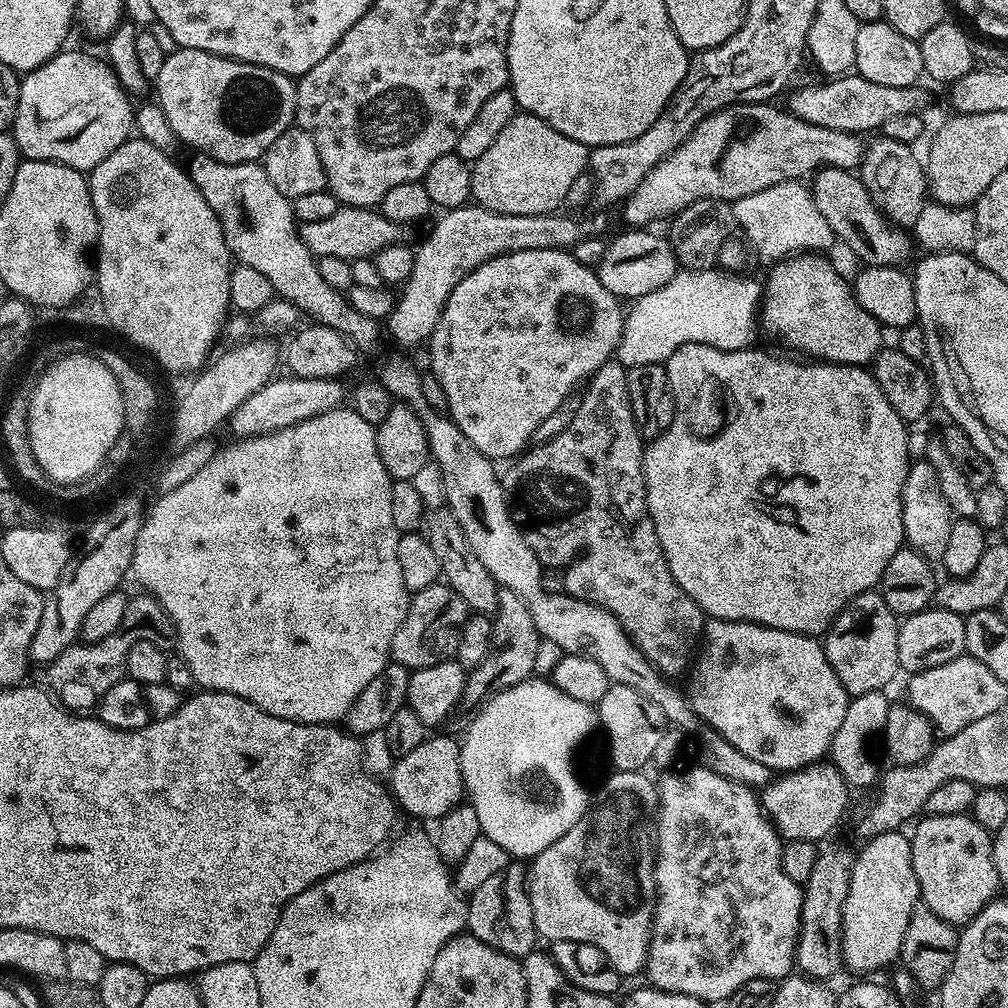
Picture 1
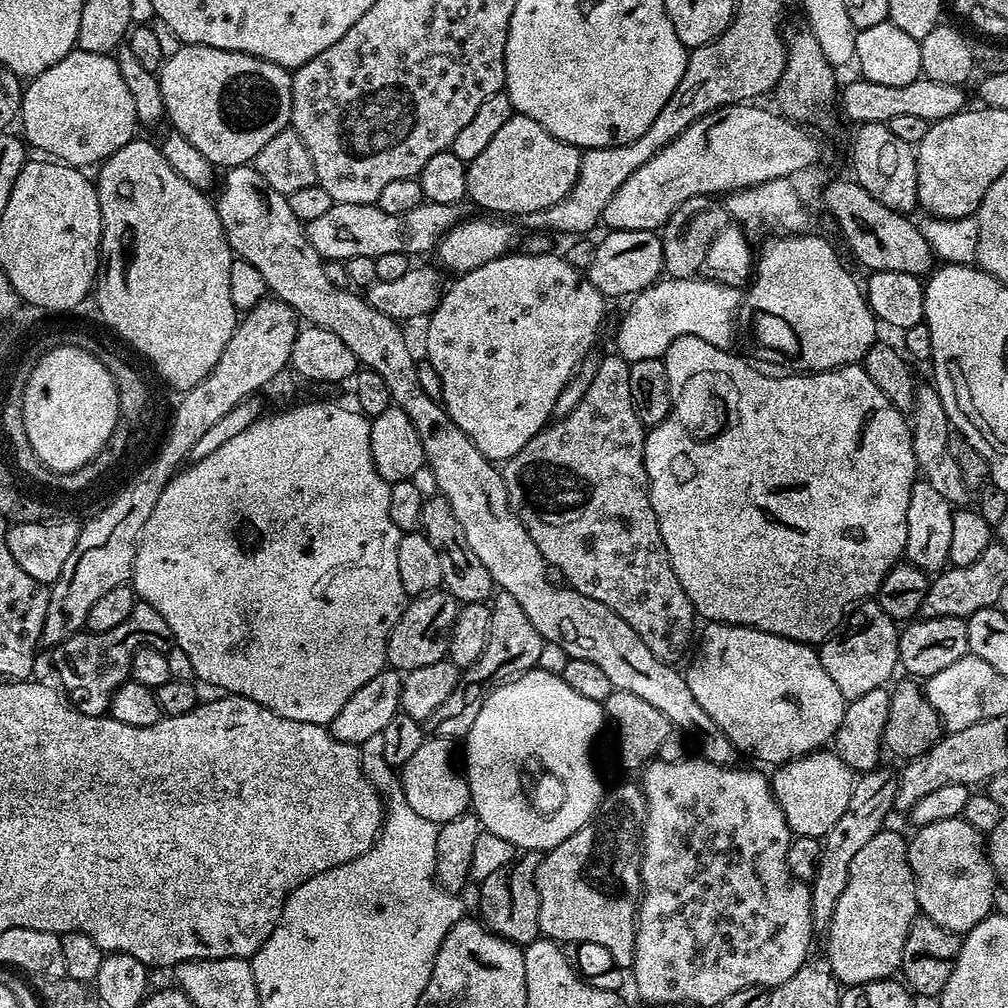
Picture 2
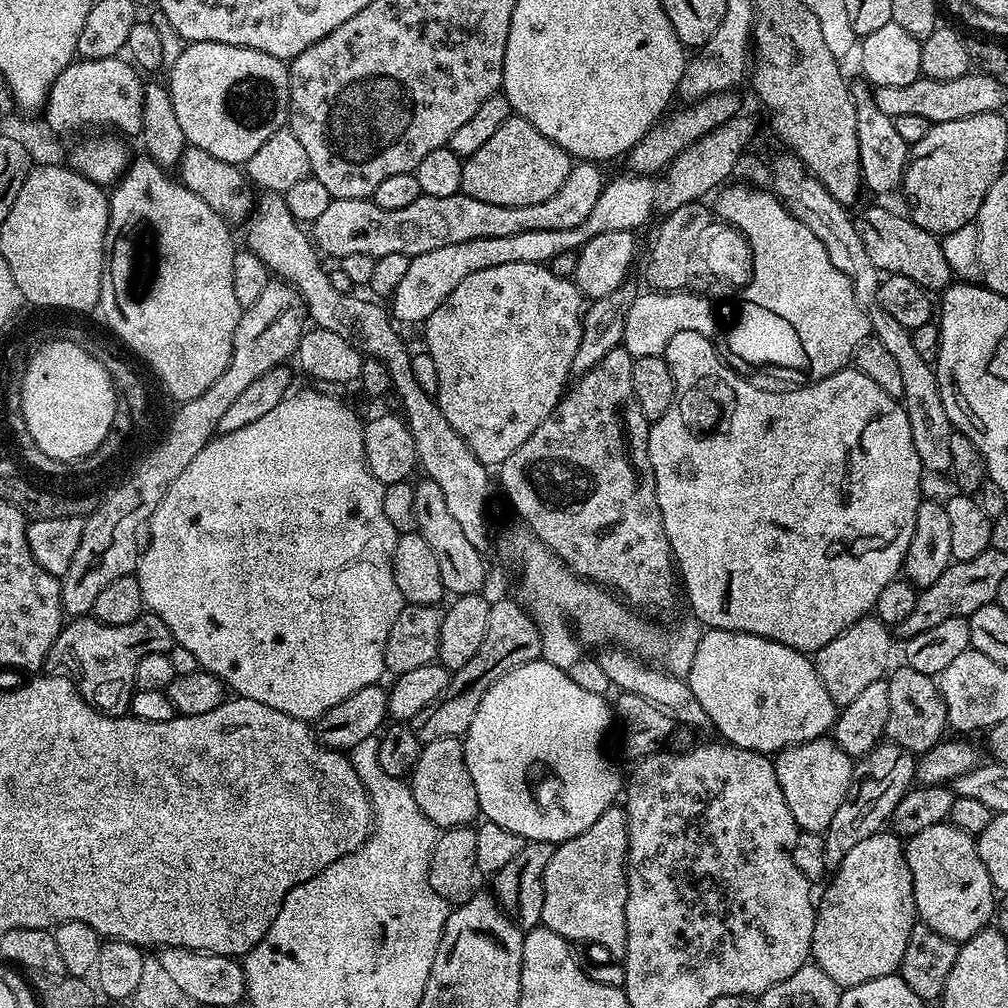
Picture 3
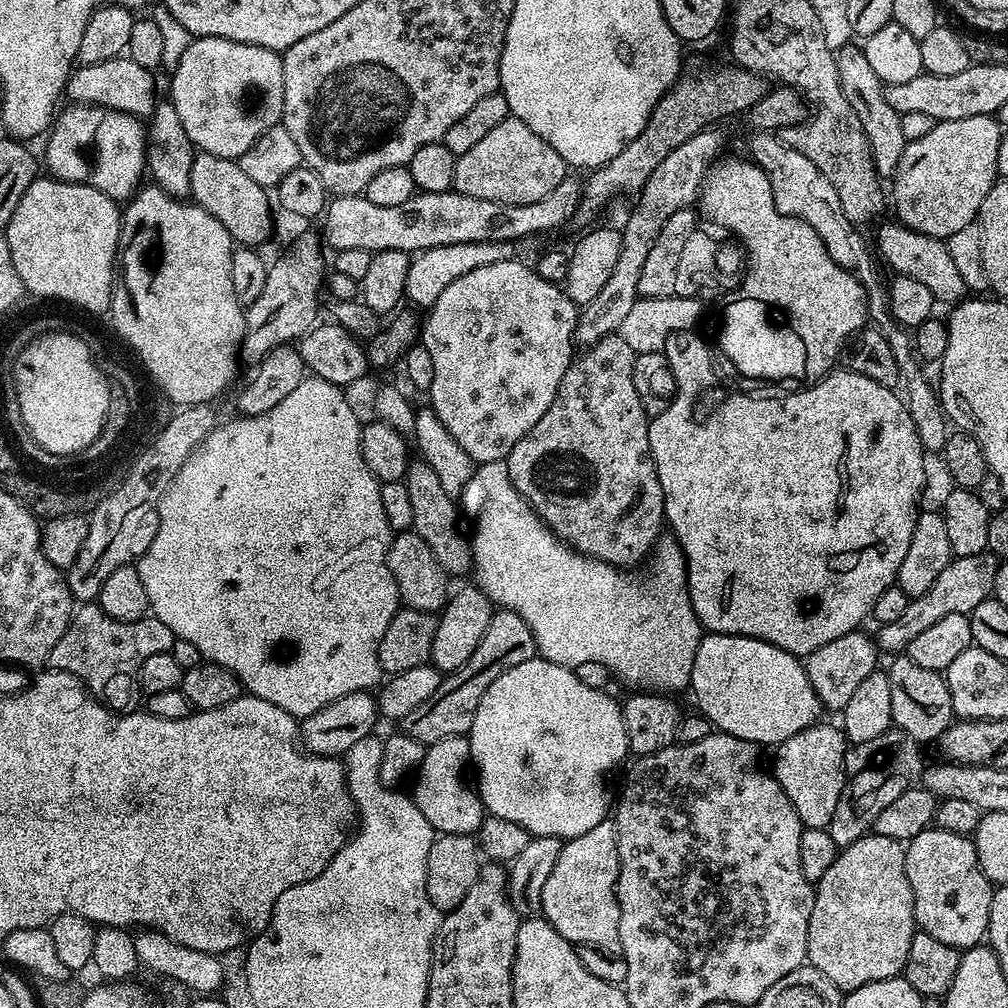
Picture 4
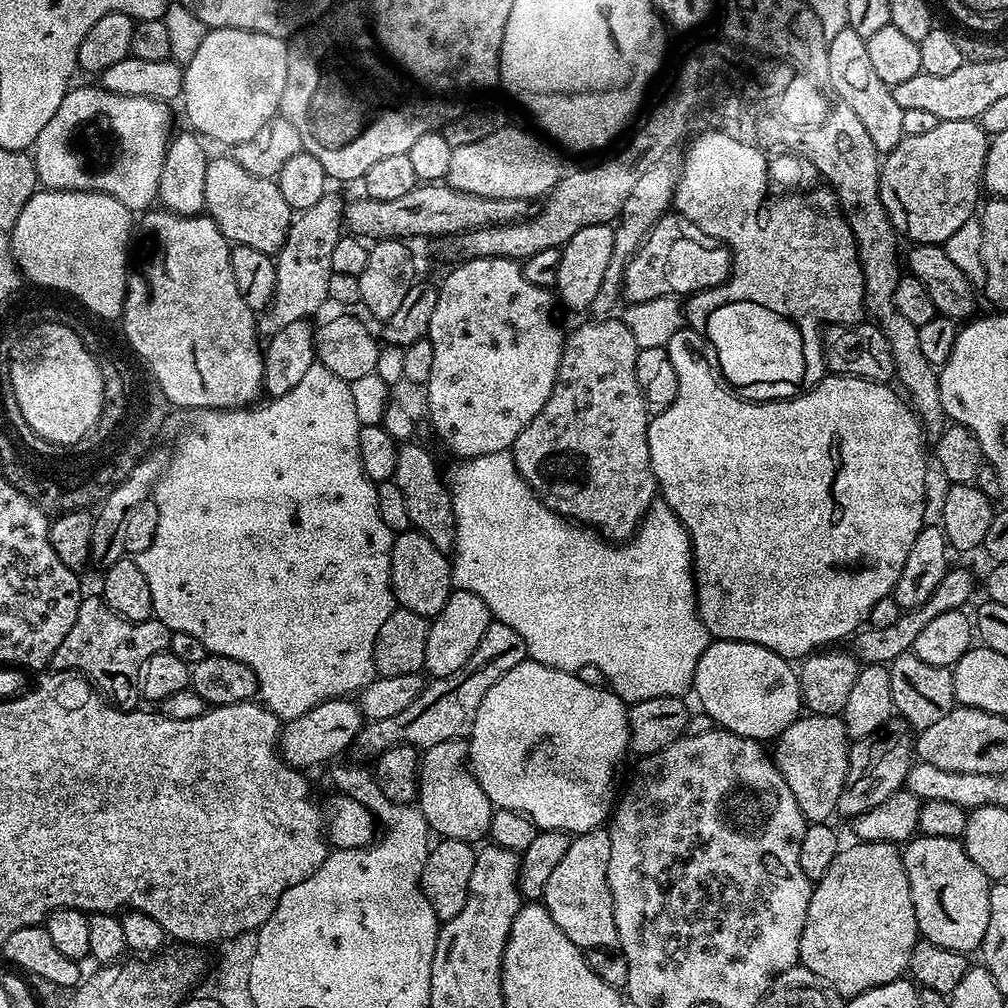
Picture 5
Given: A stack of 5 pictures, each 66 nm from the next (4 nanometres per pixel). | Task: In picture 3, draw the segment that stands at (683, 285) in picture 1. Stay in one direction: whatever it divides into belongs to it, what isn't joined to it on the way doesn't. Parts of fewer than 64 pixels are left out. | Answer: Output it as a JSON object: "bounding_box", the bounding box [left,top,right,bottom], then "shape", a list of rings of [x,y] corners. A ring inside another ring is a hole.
{"bounding_box":[623,291,716,358],"shape":[[[641,291],[626,314],[626,330],[623,347],[634,358],[637,356],[659,356],[663,353],[666,342],[678,334],[678,330],[698,330],[698,334],[709,338],[715,337],[716,312],[712,309],[713,301],[698,292],[652,292]]]}

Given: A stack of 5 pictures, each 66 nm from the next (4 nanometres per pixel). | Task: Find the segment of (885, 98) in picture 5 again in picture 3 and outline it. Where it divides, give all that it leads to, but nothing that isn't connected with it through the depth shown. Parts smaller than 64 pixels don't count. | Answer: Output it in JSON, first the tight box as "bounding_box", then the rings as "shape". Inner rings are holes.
{"bounding_box":[850,83,910,192],"shape":[[[853,83],[850,95],[856,107],[858,126],[858,152],[860,154],[860,178],[865,189],[872,192],[892,192],[904,183],[904,168],[908,164],[910,145],[902,142],[898,130],[894,130],[894,119],[878,110],[873,89],[867,83]]]}

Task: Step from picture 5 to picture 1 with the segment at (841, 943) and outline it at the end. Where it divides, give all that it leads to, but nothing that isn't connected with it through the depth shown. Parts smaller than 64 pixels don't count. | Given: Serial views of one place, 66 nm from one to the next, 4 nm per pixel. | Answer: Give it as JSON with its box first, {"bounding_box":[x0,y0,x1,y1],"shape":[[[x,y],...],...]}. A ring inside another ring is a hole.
{"bounding_box":[842,831,920,972],"shape":[[[903,831],[883,832],[871,837],[859,853],[855,853],[850,874],[850,894],[846,894],[846,906],[842,906],[842,954],[845,969],[852,972],[876,972],[887,964],[896,964],[902,950],[902,938],[906,926],[916,913],[920,899],[920,883],[912,865],[912,841]]]}

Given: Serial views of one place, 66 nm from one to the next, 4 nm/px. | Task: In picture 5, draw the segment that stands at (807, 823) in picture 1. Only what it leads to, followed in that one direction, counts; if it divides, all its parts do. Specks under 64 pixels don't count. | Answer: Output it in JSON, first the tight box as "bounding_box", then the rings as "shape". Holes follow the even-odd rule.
{"bounding_box":[774,715,850,821],"shape":[[[801,715],[800,719],[794,721],[790,726],[786,726],[786,730],[775,741],[774,747],[776,747],[776,752],[774,751],[776,769],[782,774],[786,786],[790,786],[805,821],[827,821],[828,815],[833,815],[836,812],[836,803],[848,777],[850,737],[843,719],[840,716]]]}

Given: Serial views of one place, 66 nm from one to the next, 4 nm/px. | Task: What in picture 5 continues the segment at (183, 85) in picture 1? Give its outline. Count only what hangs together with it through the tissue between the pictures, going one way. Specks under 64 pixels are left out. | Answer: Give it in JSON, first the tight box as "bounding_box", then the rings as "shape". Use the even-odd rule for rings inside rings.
{"bounding_box":[182,28,287,146],"shape":[[[237,28],[207,29],[198,50],[194,50],[194,56],[182,68],[187,127],[205,141],[217,140],[229,146],[254,138],[262,126],[277,119],[287,57],[281,37]]]}

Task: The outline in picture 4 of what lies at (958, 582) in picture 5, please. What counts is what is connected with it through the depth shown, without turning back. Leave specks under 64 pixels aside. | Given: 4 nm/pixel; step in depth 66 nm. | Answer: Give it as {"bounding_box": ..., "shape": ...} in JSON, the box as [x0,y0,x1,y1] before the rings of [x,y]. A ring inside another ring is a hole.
{"bounding_box":[874,552,998,654],"shape":[[[980,552],[976,556],[958,556],[953,558],[938,574],[938,579],[926,594],[909,599],[906,611],[895,621],[889,624],[879,625],[874,639],[878,645],[879,651],[892,652],[891,654],[903,653],[918,638],[918,634],[924,633],[929,626],[934,626],[934,622],[947,618],[949,614],[962,614],[967,616],[978,606],[978,602],[989,599],[992,596],[992,587],[994,586],[994,576],[998,561],[991,552]]]}

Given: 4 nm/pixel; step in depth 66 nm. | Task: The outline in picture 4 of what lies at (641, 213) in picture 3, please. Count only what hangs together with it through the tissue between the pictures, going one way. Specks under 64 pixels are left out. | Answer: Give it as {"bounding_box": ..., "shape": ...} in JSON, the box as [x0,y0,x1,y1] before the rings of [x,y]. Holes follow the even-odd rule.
{"bounding_box":[404,240,521,310],"shape":[[[503,240],[502,242],[462,242],[450,246],[434,246],[427,248],[425,252],[415,253],[411,257],[408,273],[406,274],[406,290],[404,295],[407,303],[420,310],[427,310],[438,302],[442,290],[450,286],[462,274],[470,274],[470,270],[478,270],[478,266],[490,266],[490,262],[502,262],[503,260],[514,260],[521,255],[521,245],[514,240]]]}

